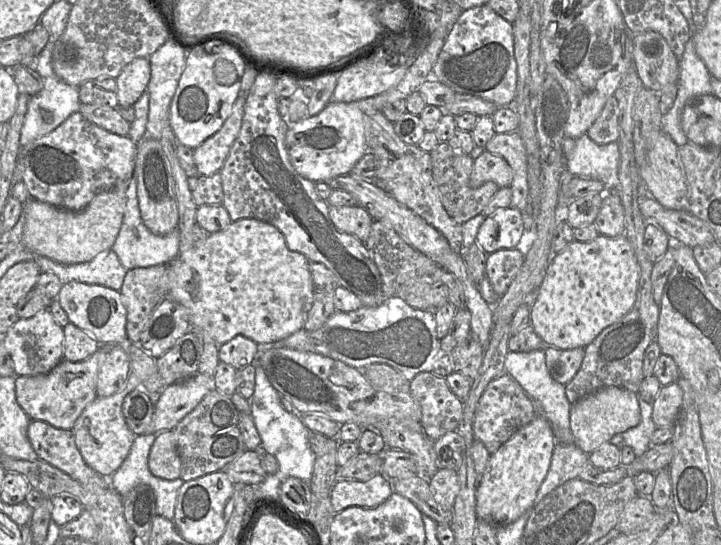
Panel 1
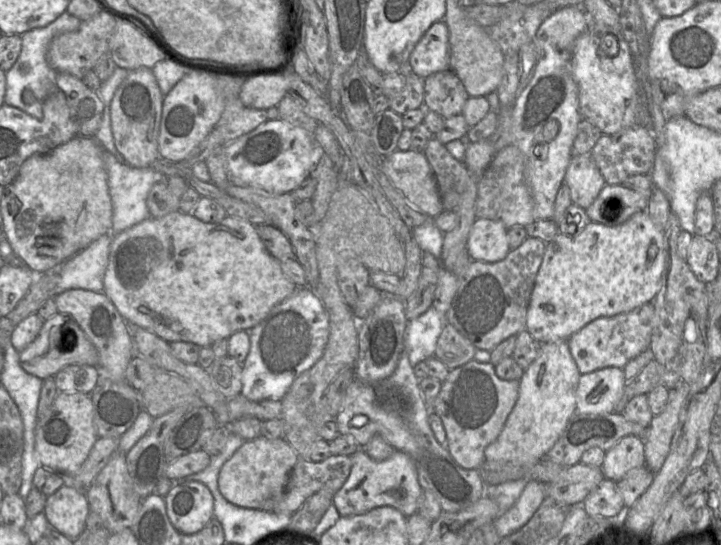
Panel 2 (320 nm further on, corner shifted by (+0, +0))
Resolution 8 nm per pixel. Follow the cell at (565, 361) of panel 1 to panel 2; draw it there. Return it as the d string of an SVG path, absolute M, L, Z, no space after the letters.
M652 301L626 313L597 318L570 336L567 340L569 350L580 374L605 367L624 368L630 360L650 349L653 317Z

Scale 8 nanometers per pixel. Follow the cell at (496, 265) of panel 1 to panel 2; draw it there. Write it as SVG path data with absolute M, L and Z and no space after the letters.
M527 237L517 248L498 262L487 263L472 260L465 273L457 276L459 286L444 321L455 327L477 348L492 351L498 344L526 327L527 310L537 273L542 263L546 243L539 238Z

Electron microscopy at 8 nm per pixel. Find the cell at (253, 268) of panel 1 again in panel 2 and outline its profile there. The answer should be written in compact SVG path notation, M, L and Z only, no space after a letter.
M181 210L158 218L150 216L112 236L103 284L104 294L114 304L128 324L145 328L168 343L178 341L191 342L200 348L212 346L214 342L220 339L228 339L238 331L250 331L263 321L277 304L291 296L299 288L283 274L280 262L268 252L257 233L256 226L250 222L239 217L227 215L221 222L206 223L193 216L192 213L184 213Z

